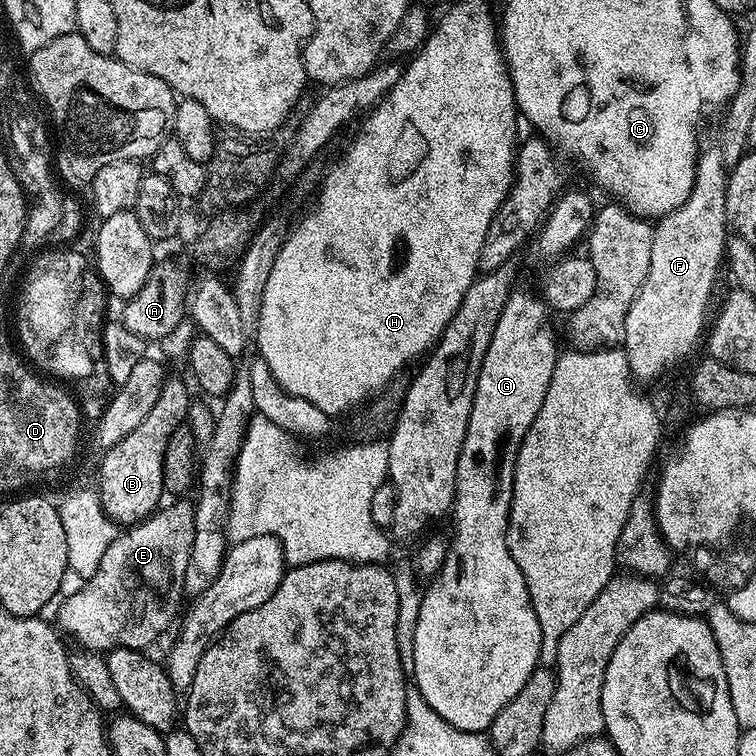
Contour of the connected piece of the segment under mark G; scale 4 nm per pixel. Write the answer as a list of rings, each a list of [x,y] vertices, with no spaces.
[[[513,290],[502,307],[478,374],[469,425],[458,454],[456,495],[450,509],[452,528],[456,533],[448,540],[448,552],[442,566],[429,583],[433,584],[423,589],[418,622],[414,626],[410,672],[416,675],[416,688],[431,711],[463,732],[487,733],[506,702],[526,686],[530,674],[541,663],[542,630],[538,626],[538,614],[534,614],[526,578],[522,578],[522,570],[518,570],[518,562],[514,562],[508,549],[506,533],[516,455],[548,396],[558,355],[556,336],[552,333],[548,315],[548,305],[532,292]]]

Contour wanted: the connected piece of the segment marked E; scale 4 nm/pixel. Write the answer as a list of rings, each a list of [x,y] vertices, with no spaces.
[[[167,504],[141,520],[139,524],[121,531],[109,549],[102,554],[97,572],[85,581],[80,592],[68,597],[61,606],[57,619],[59,627],[66,634],[68,632],[74,635],[85,651],[103,653],[111,648],[145,650],[161,639],[159,636],[175,618],[175,610],[168,607],[172,604],[172,595],[181,587],[183,575],[186,574],[186,564],[190,559],[193,505]]]

